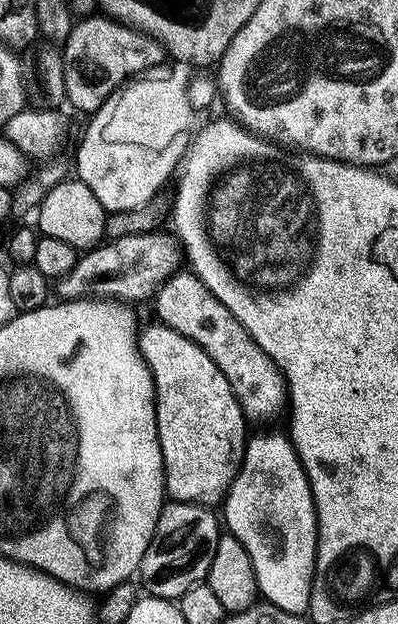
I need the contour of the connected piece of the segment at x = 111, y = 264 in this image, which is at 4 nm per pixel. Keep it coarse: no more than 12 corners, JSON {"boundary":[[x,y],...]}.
{"boundary":[[169,233],[110,238],[57,279],[62,300],[151,297],[184,262]]}

